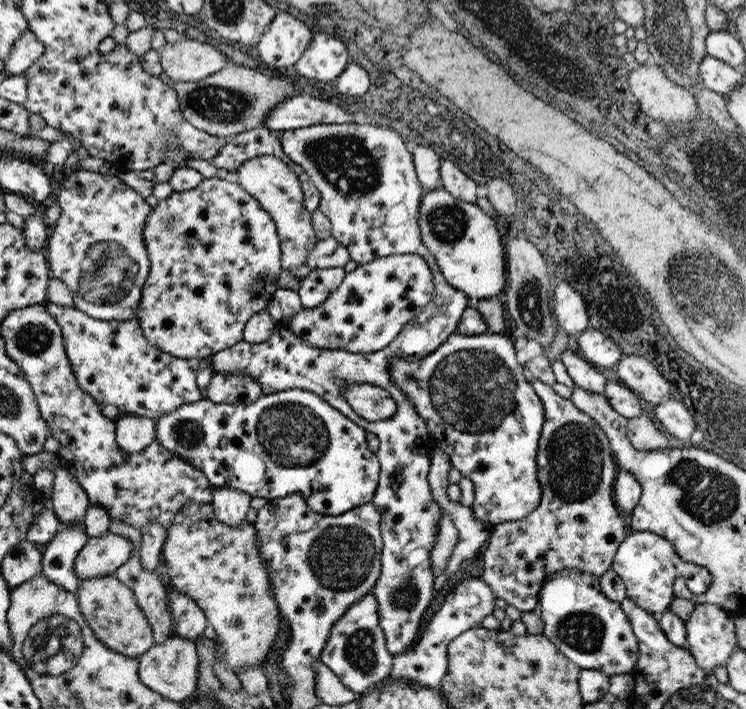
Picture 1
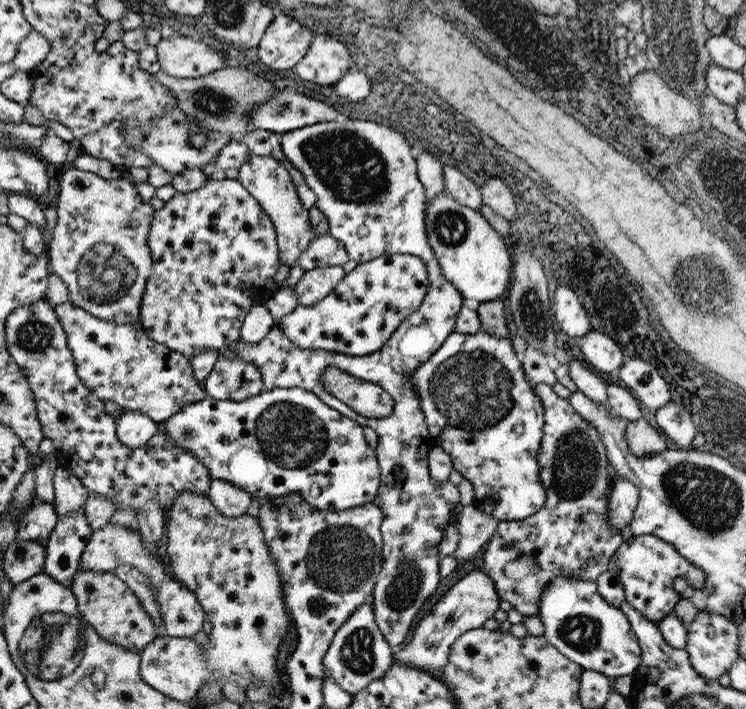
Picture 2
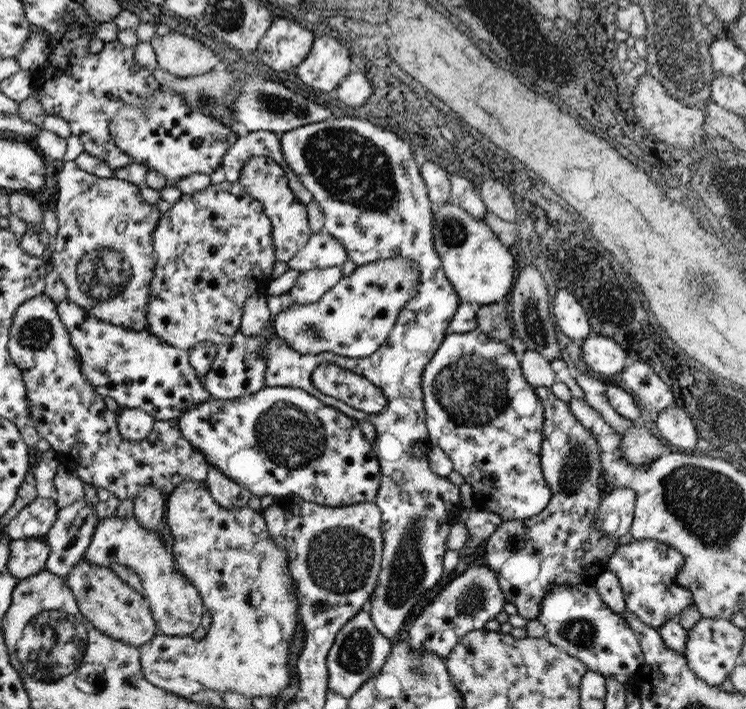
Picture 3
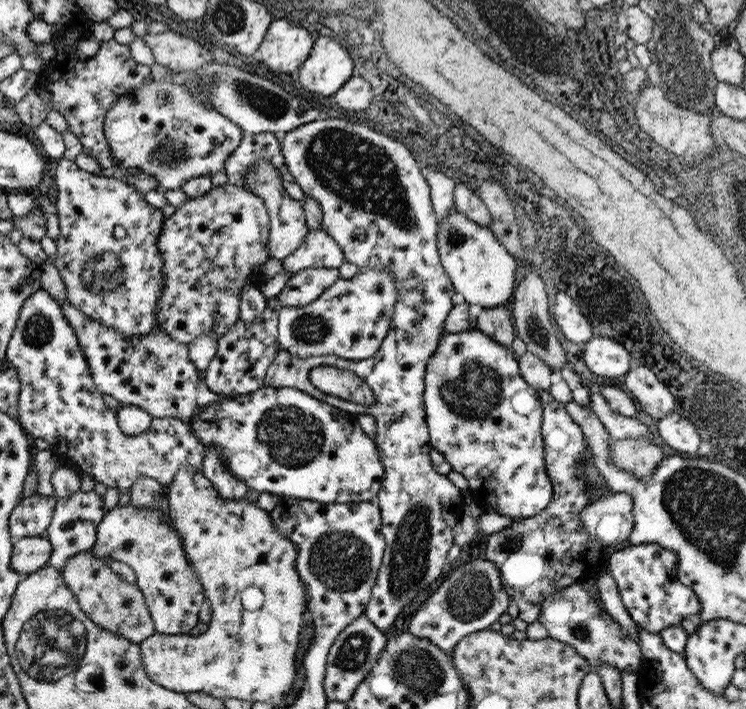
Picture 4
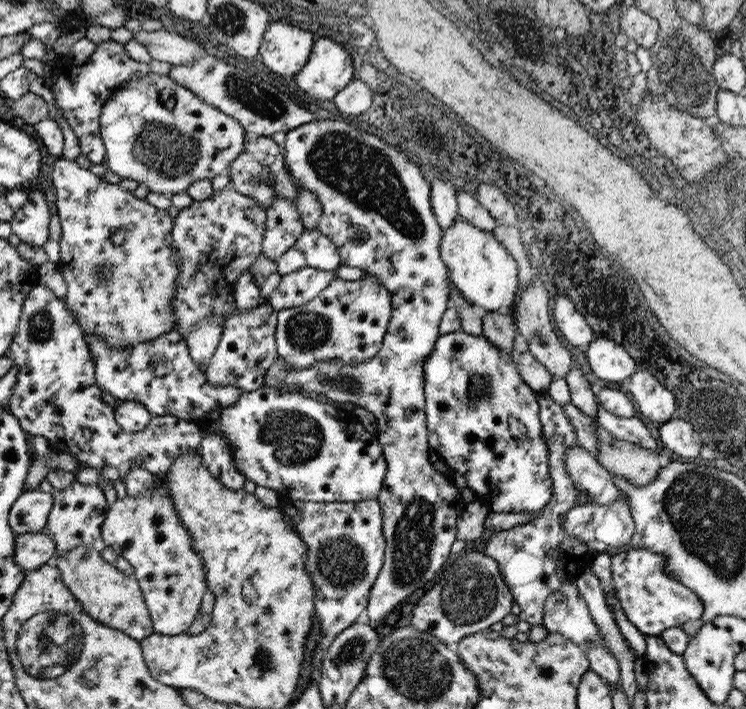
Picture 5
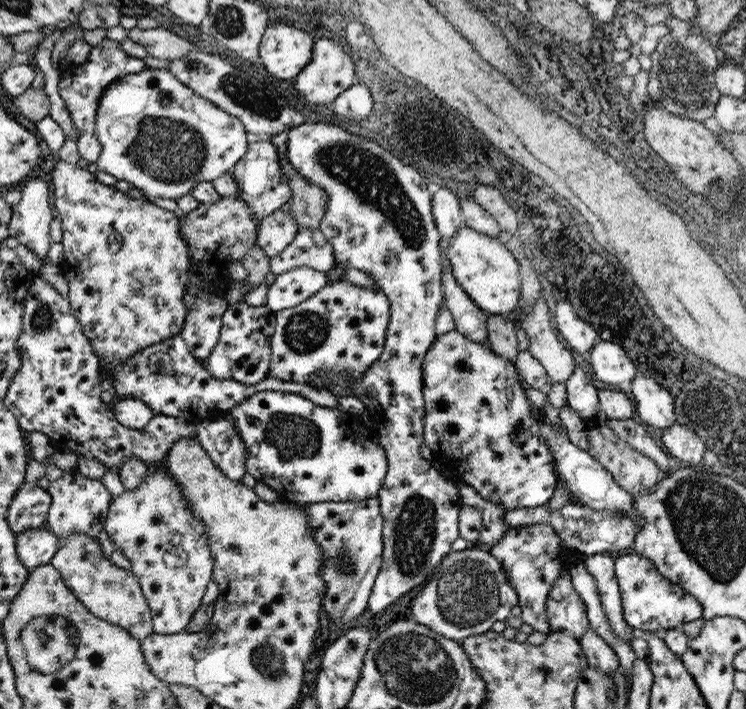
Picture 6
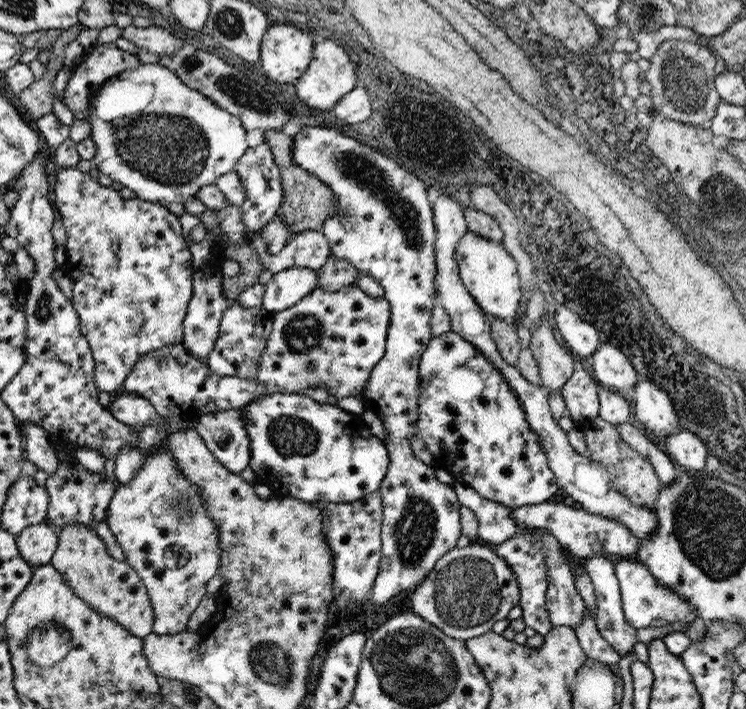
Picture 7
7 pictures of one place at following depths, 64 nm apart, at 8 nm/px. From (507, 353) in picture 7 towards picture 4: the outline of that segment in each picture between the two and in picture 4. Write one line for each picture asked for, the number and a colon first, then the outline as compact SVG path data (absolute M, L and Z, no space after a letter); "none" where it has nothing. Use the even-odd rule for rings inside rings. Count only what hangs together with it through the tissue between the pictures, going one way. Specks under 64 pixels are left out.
4: M507 306L475 310L475 320L477 320L477 330L481 330L481 334L485 334L487 338L495 340L497 344L507 344L507 346L513 344L517 334Z
5: M481 312L481 328L483 338L497 346L499 352L511 354L513 340L515 340L515 324L513 316L507 312Z
6: M487 314L487 342L489 348L507 360L517 358L517 322L509 320L505 316L491 316Z

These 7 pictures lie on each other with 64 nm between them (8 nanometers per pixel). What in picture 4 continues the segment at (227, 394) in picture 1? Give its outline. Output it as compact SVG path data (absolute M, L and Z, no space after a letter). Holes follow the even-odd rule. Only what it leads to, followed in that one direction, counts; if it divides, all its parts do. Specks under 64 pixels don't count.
M267 308L257 320L243 322L241 318L237 324L227 330L223 338L217 340L217 352L209 364L209 368L201 374L201 380L207 384L211 392L217 394L233 394L245 396L253 394L255 390L265 386L265 374L277 354L277 310Z

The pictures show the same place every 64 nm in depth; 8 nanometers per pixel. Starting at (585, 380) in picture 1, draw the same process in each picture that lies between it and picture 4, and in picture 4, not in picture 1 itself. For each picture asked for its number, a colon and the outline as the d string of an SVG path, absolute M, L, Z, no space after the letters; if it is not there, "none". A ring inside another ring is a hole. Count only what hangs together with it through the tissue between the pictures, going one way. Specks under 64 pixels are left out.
2: M571 360L571 362L567 362L567 366L569 366L569 376L571 376L573 384L577 386L577 392L587 394L593 402L601 402L601 404L607 402L609 384L605 384L605 380L595 376L585 362Z
3: M573 372L573 376L575 376L575 382L579 384L579 388L581 388L583 394L585 394L583 398L617 430L617 434L623 436L629 428L635 426L635 422L625 420L623 416L619 416L619 414L613 410L613 406L609 404L609 400L607 400L607 384L601 384L599 380L591 378L589 372L583 372L583 374Z
4: M583 384L587 390L589 390L589 406L591 410L599 416L599 420L603 422L603 426L607 428L607 432L611 434L613 440L627 440L627 438L645 438L649 440L649 432L647 428L637 420L637 418L627 418L627 416L621 416L617 412L613 412L609 408L609 402L601 396L601 386L597 384Z

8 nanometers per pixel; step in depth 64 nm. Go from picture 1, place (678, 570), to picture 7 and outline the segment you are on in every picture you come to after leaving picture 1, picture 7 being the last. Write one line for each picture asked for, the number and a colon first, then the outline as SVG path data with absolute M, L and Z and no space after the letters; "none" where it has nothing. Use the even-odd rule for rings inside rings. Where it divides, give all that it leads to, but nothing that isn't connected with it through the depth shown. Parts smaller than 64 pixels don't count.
2: M627 536L609 564L609 572L615 572L623 584L625 602L655 624L665 620L665 616L671 614L673 604L677 602L679 592L673 588L675 578L687 578L693 588L703 588L705 584L705 572L701 568L695 568L673 548L673 544L657 536Z
3: M625 540L613 552L607 570L619 578L625 608L647 626L659 630L667 620L677 622L677 614L685 610L685 606L693 606L691 592L677 584L677 574L685 566L685 558L681 552L673 550L669 544L659 540Z
4: M625 544L609 554L607 572L615 578L619 600L637 628L643 628L645 632L651 634L659 634L663 632L663 628L679 626L681 618L685 620L689 616L699 614L701 608L693 590L683 586L675 578L677 560L679 560L677 552L661 548L659 544L637 544L637 546Z
5: M627 548L611 554L611 580L615 586L615 598L625 618L643 636L659 636L667 628L681 628L683 622L701 620L703 604L695 598L687 586L665 574L667 556L655 554L645 548Z
6: M627 552L627 554L613 556L613 560L615 560L613 572L619 584L623 620L631 630L637 630L641 634L643 632L663 634L665 630L675 630L675 628L681 628L681 624L685 622L693 622L701 618L703 610L697 604L697 600L693 600L689 592L685 592L679 584L673 584L671 580L661 576L653 568L653 562L649 558L635 552Z
7: M617 558L615 560L615 576L619 580L619 590L621 590L621 608L623 608L623 616L625 622L633 628L661 628L665 624L673 624L673 622L693 622L695 620L695 608L685 602L683 598L679 598L673 590L669 590L665 584L661 584L651 570L641 564L637 558Z

